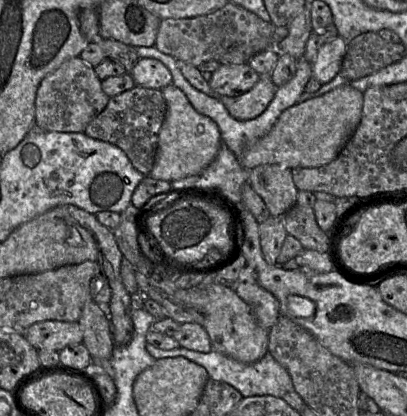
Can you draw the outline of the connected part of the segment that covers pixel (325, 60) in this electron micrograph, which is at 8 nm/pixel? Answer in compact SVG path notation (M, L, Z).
M340 36L325 42L312 62L311 77L321 84L330 82L341 71L347 41Z

